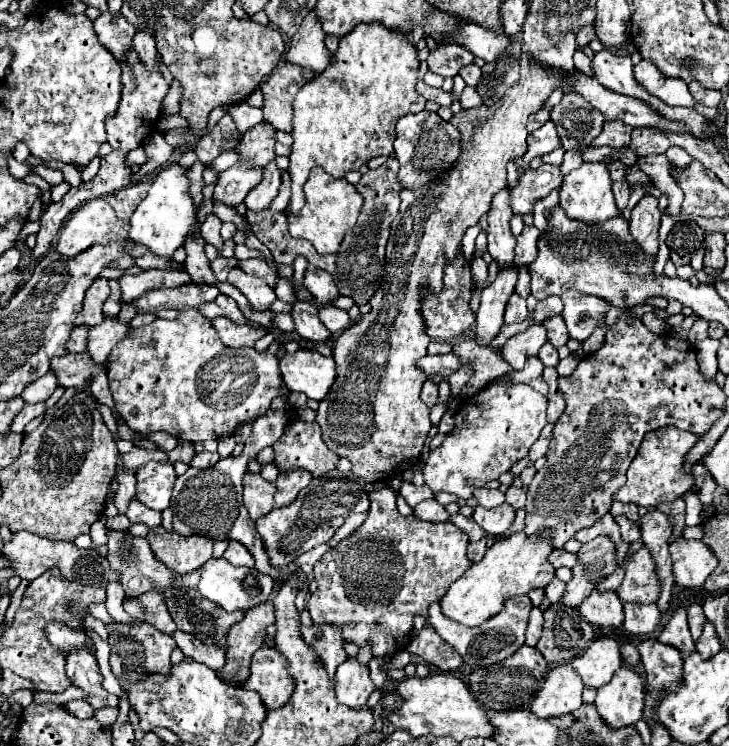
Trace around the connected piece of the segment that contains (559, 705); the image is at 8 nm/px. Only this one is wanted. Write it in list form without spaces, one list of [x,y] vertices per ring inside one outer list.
[[[559,664],[547,674],[543,688],[531,704],[531,712],[543,720],[571,714],[583,704],[581,692],[581,678],[573,672],[573,668],[569,668],[569,664]]]

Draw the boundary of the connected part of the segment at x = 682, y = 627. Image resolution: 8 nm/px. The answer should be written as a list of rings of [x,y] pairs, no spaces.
[[[677,608],[667,622],[667,626],[661,630],[659,638],[661,644],[669,644],[681,652],[683,658],[687,658],[695,650],[695,642],[689,636],[689,626],[687,626],[687,612],[683,608]]]

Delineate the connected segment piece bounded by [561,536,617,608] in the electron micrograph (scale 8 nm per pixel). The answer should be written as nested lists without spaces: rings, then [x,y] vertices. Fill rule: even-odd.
[[[607,536],[587,542],[577,552],[577,564],[571,568],[573,578],[567,582],[561,598],[563,606],[579,608],[579,604],[593,592],[593,588],[615,572],[615,544]]]

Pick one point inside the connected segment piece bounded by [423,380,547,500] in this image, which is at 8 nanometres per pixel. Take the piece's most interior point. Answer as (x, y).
(494, 429)

